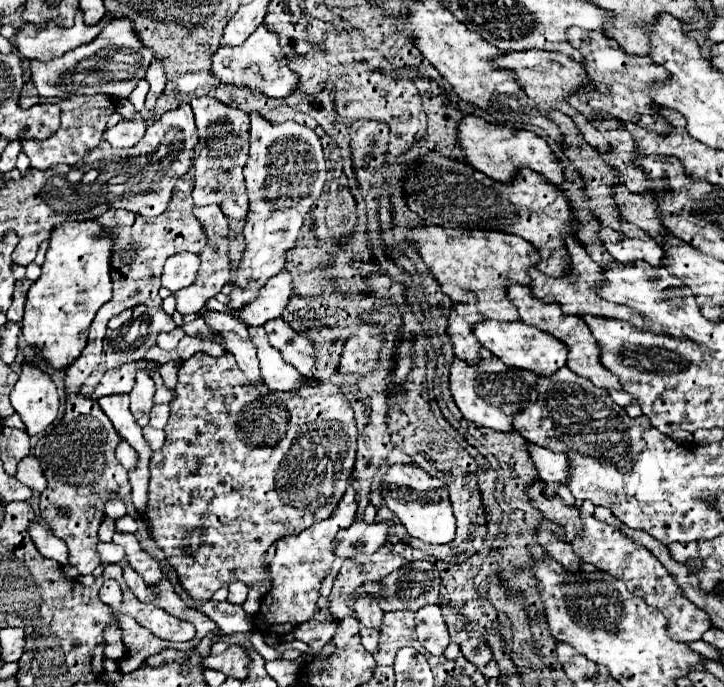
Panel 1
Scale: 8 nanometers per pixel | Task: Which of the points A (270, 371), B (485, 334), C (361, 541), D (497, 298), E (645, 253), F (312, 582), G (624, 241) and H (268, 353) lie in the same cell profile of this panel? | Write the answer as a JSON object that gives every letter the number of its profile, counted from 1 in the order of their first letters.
{"A":1,"B":2,"C":3,"D":4,"E":5,"F":6,"G":5,"H":1}

